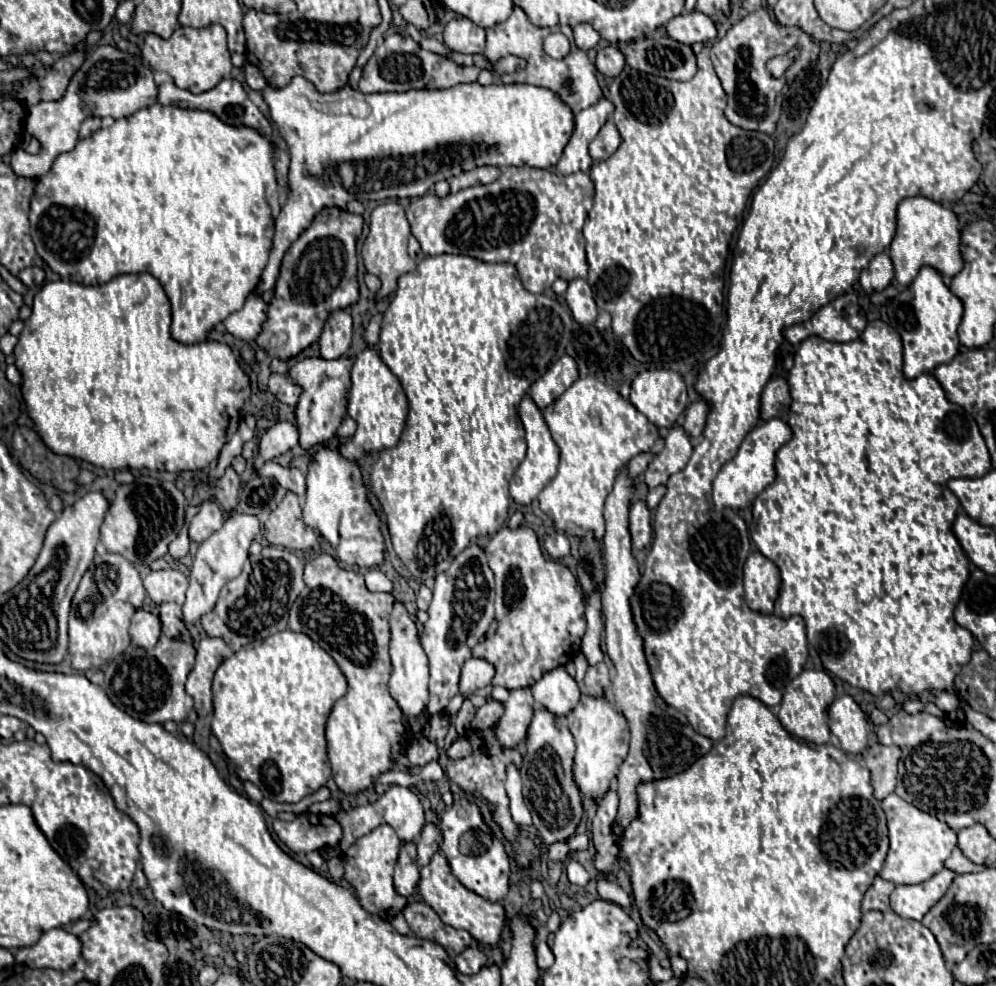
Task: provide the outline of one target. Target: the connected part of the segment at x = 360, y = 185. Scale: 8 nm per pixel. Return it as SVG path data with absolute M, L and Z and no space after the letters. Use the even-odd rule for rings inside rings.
M294 77L290 81L290 85L286 85L284 89L266 87L266 91L262 95L264 95L264 101L270 107L272 121L276 123L276 127L284 135L284 139L288 143L288 149L290 149L290 175L288 175L288 179L290 179L290 195L288 195L286 203L284 203L284 207L282 207L278 219L276 219L276 233L274 233L274 245L272 245L272 251L270 251L270 261L268 261L266 269L264 269L260 285L258 285L260 293L274 287L274 283L278 279L278 271L280 271L280 261L282 261L286 249L312 223L312 217L316 213L320 213L320 209L326 209L326 207L344 209L346 203L352 201L352 199L358 199L358 201L386 201L386 199L422 197L434 187L436 181L447 179L463 170L474 169L478 165L496 165L496 167L504 167L504 165L524 167L526 165L526 167L536 167L536 169L552 169L560 161L564 145L568 143L568 137L572 135L572 129L574 129L572 111L550 89L536 87L536 85L518 85L518 83L512 83L512 85L488 85L488 87L482 87L480 83L468 83L468 85L456 85L456 89L436 89L436 91L420 89L420 91L408 91L408 93L372 93L372 95L364 95L360 91L354 91L350 85L338 89L336 93L318 93L310 81L306 81L304 77ZM350 107L360 107L360 113L352 113ZM442 163L444 165L454 163L454 165L442 166Z

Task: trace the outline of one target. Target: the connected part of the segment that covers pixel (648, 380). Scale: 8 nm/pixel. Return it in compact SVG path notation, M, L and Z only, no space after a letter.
M670 369L642 371L632 381L630 403L656 427L670 429L682 419L688 407L684 379Z

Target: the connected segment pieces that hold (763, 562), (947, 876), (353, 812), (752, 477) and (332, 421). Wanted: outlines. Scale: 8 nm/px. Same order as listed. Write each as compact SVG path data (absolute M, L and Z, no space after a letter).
M752 553L744 565L744 599L748 607L752 611L772 615L774 601L780 595L780 587L782 587L782 579L780 579L780 571L776 569L776 565L772 565L772 561L768 561L762 553Z
M942 869L932 879L918 883L918 885L898 885L892 891L890 905L896 915L904 919L916 919L922 921L922 917L930 911L930 907L940 901L940 897L946 893L948 885L952 883L954 873L950 869Z
M392 785L374 805L362 805L362 807L350 809L348 813L346 813L346 811L344 811L344 813L338 813L336 819L338 819L338 823L340 823L342 831L344 831L344 837L342 837L342 843L340 843L342 853L344 853L356 839L360 839L360 837L366 835L368 831L376 829L378 825L384 825L384 823L390 825L390 827L398 833L398 837L400 837L402 843L410 843L410 841L414 841L414 839L420 835L420 831L422 831L422 827L424 827L424 823L426 823L426 821L424 821L424 809L422 809L422 803L420 803L420 799L416 797L416 793L412 793L410 789L400 787L400 785Z
M770 419L760 425L756 425L740 443L738 453L722 465L714 479L714 507L732 507L732 509L742 509L750 505L774 479L776 479L776 469L774 469L774 459L776 451L792 439L792 429L782 421L782 419Z
M304 359L296 363L290 371L288 377L294 379L296 383L302 385L304 393L300 395L300 401L296 405L296 421L300 429L300 447L302 449L312 449L318 443L326 443L336 435L336 429L342 423L342 417L346 415L346 393L348 393L348 373L352 367L352 359L336 359L336 361L326 361L326 359Z

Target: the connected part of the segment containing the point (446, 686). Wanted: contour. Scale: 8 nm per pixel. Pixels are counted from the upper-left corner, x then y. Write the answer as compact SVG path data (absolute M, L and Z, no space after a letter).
M472 543L470 547L466 547L460 555L454 557L448 571L436 575L434 599L428 607L428 615L430 615L430 619L424 623L424 633L420 635L420 641L422 641L422 647L430 661L430 703L426 709L428 709L428 715L434 715L434 713L446 711L448 701L458 693L462 665L468 661L468 657L472 657L474 645L486 633L488 625L494 619L494 573L490 569L486 553L480 545Z

